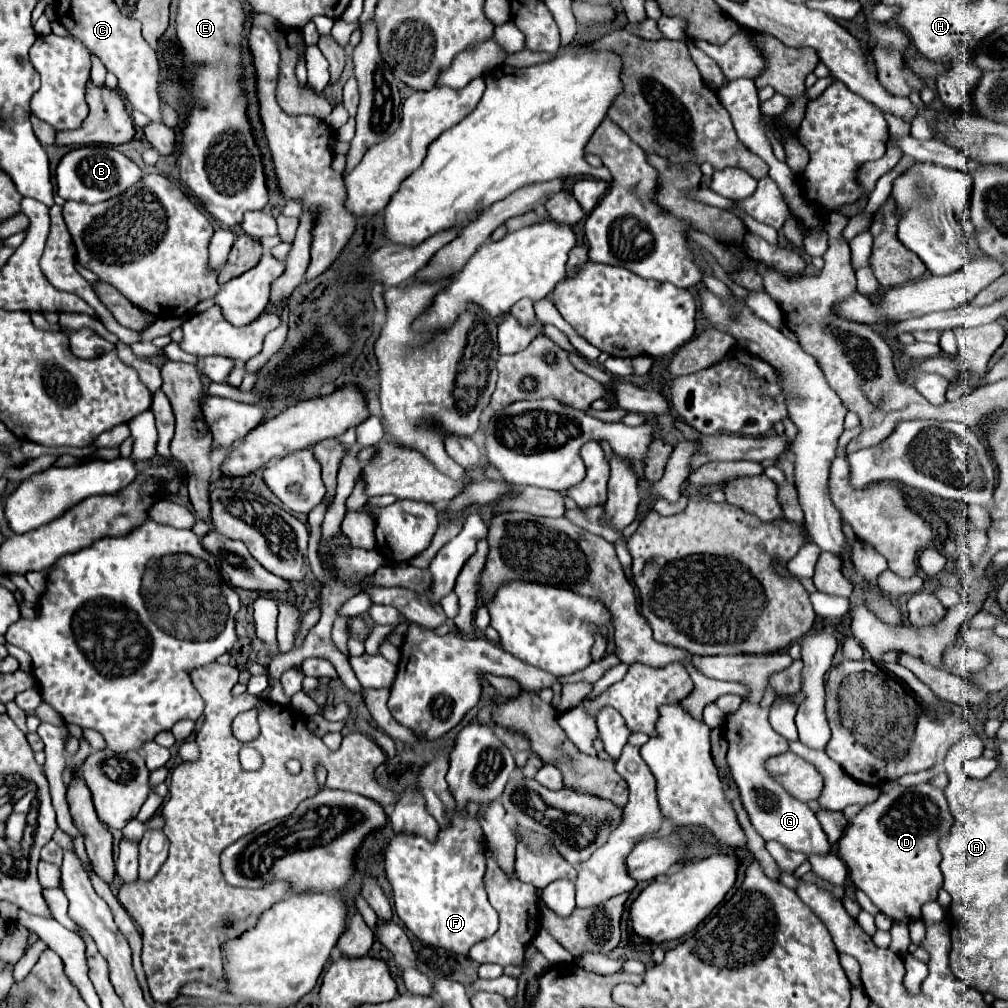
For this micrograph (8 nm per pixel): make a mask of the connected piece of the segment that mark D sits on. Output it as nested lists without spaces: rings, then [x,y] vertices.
[[[896,778],[884,780],[880,786],[880,796],[876,802],[864,806],[848,824],[842,840],[838,842],[838,856],[848,864],[850,878],[856,888],[868,894],[868,898],[894,922],[916,922],[922,918],[922,906],[930,900],[936,900],[938,890],[942,888],[940,872],[940,838],[952,828],[952,812],[944,796],[944,788],[934,786],[932,782],[922,782],[916,786],[900,786]]]

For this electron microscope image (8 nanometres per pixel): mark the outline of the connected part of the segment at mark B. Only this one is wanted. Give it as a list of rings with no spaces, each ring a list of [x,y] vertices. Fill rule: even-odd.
[[[80,146],[70,150],[56,168],[56,184],[58,184],[58,196],[64,200],[76,200],[86,204],[104,202],[108,198],[114,198],[122,194],[126,188],[136,184],[142,178],[142,170],[122,152],[110,146]]]

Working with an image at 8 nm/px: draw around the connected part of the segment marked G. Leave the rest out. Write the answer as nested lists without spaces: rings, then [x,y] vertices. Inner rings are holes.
[[[742,700],[740,708],[734,714],[726,716],[726,724],[722,726],[722,730],[728,742],[726,762],[730,768],[730,776],[740,790],[740,800],[744,802],[742,806],[748,812],[752,826],[766,842],[776,840],[790,850],[804,852],[806,856],[814,852],[822,854],[830,850],[830,844],[816,814],[808,808],[808,804],[792,798],[792,794],[788,794],[784,786],[780,786],[780,782],[776,782],[768,774],[768,770],[764,770],[764,762],[768,758],[784,754],[784,750],[788,750],[788,740],[776,734],[776,730],[772,730],[768,722],[770,710],[772,706],[760,706],[752,704],[750,700]]]

